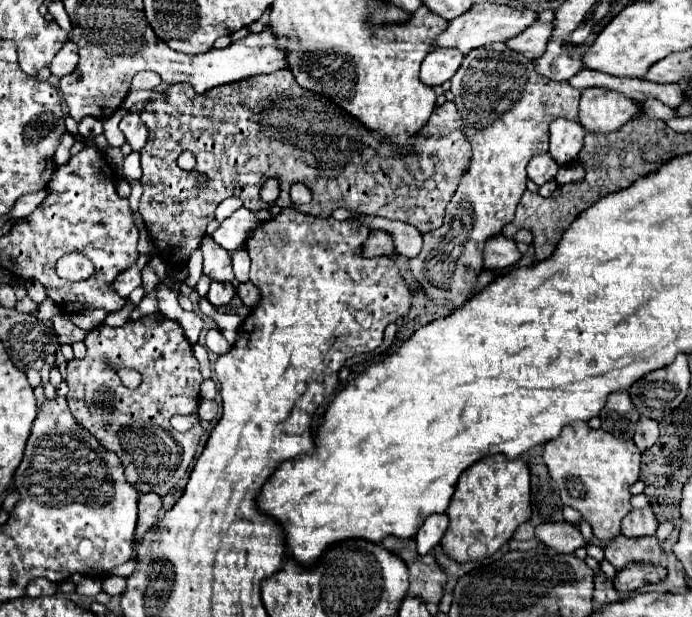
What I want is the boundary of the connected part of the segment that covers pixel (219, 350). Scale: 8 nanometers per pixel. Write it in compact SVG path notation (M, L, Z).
M209 329L207 331L207 343L205 343L205 347L209 349L209 351L213 351L213 353L217 353L217 355L223 355L223 353L227 353L229 349L231 349L231 345L227 343L227 339L221 335L221 331L219 329Z

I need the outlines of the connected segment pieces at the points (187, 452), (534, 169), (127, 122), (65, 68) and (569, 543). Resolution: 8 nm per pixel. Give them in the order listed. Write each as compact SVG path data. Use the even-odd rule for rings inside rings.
M155 313L151 317L141 317L137 321L127 321L123 327L109 327L109 325L99 325L91 331L87 331L85 337L87 345L87 355L83 359L75 359L67 363L67 375L65 381L69 383L69 393L67 393L67 403L69 409L75 417L75 421L87 429L97 441L117 453L125 467L125 479L139 491L139 493L157 493L157 495L167 495L187 473L195 453L199 439L203 435L203 427L195 425L193 429L179 433L171 427L171 417L173 415L189 415L197 409L199 401L199 387L203 383L203 377L199 373L199 361L193 355L193 347L187 341L183 329L179 323ZM121 367L131 367L141 373L143 381L137 389L127 389L119 375L117 369Z
M547 153L545 155L535 155L527 165L527 177L531 181L535 181L537 185L543 185L543 183L555 179L557 171L559 171L559 165Z
M127 111L119 123L119 129L125 133L127 141L131 143L133 151L141 151L141 147L147 143L147 137L149 137L149 131L145 127L145 123L141 121L139 113L133 113L133 111Z
M67 41L63 45L63 49L55 55L55 59L51 61L49 69L55 77L65 77L69 73L73 73L73 69L79 63L79 53L77 53L77 45L73 41Z
M541 523L535 527L535 537L547 547L559 553L573 553L579 547L585 547L585 541L579 529L571 523Z

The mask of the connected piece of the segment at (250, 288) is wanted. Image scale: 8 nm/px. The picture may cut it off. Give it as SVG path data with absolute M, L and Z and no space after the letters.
M241 283L237 287L237 297L247 305L247 307L255 307L255 303L259 301L259 289L255 289L253 283Z

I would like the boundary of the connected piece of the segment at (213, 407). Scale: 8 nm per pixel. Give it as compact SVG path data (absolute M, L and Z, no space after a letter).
M201 399L199 403L199 417L205 419L205 421L213 421L215 415L217 415L217 403L215 401L209 401L209 399Z

